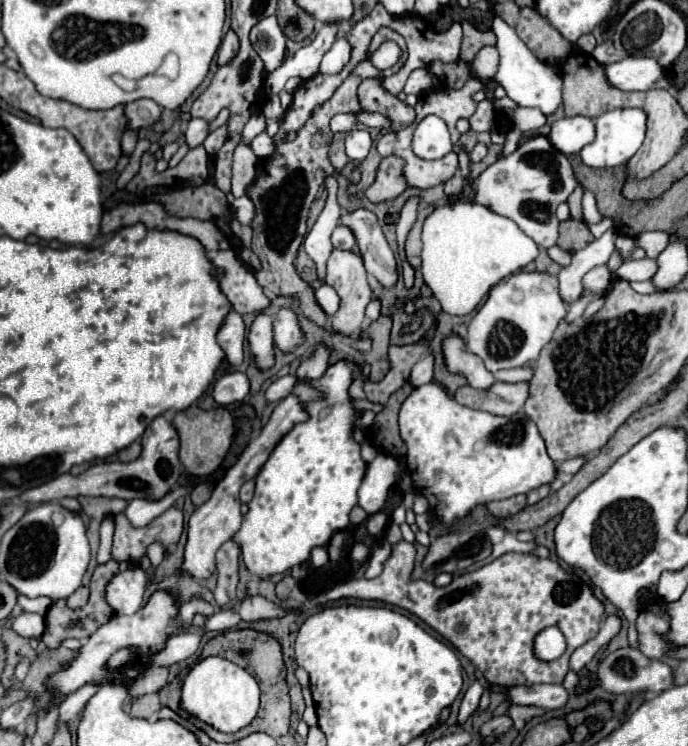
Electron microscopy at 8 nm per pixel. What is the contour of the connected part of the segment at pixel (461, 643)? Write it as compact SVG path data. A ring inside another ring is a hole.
M505 554L491 564L479 568L473 572L467 572L453 578L451 584L445 587L433 586L425 580L409 582L399 594L393 596L393 602L387 600L387 596L379 596L379 576L373 580L349 580L335 588L331 588L325 594L319 594L319 598L313 598L303 604L301 610L311 610L313 606L335 602L341 598L359 598L359 600L377 600L387 602L393 606L399 606L415 616L419 616L427 626L431 626L435 632L439 632L443 638L447 638L467 660L475 664L475 668L487 678L489 684L503 684L503 686L533 686L533 684L561 684L565 680L565 674L569 672L569 660L571 654L583 646L587 640L591 640L599 632L599 624L605 612L605 606L599 598L595 598L591 586L583 582L579 576L569 574L561 568L559 562L549 558L539 558L533 554ZM547 626L559 626L561 632L567 638L567 652L552 662L541 662L533 656L533 636Z

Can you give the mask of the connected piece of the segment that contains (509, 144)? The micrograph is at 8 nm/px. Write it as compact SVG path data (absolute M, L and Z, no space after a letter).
M513 128L513 130L509 130L509 132L507 132L507 140L505 140L505 150L503 150L503 154L505 154L505 156L517 150L517 144L519 144L519 136L521 136L521 132L519 132L517 128Z

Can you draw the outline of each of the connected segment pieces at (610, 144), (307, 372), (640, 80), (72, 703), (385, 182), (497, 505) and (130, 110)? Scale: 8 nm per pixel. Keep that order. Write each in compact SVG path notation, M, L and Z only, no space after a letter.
M619 108L619 110L609 110L603 116L595 118L595 140L579 152L583 164L591 168L613 168L625 164L643 144L645 138L645 122L647 116L639 108Z
M319 344L315 352L307 360L303 360L301 366L297 368L297 378L301 382L321 378L329 366L329 356L331 356L331 350L325 344Z
M629 56L625 60L613 62L605 66L605 78L613 88L619 88L623 92L633 90L649 90L657 82L657 78L663 74L663 68L653 58L637 58Z
M85 684L85 688L79 688L77 692L73 692L73 696L69 696L61 706L59 706L59 720L57 724L71 724L83 710L85 702L93 696L93 692L97 692L99 684Z
M385 156L377 168L375 182L365 190L365 196L371 202L385 202L399 196L407 188L405 178L401 176L401 168L401 158Z
M523 494L519 496L513 496L513 498L507 498L507 500L499 500L499 502L491 502L487 504L489 512L497 518L507 518L507 516L513 516L517 514L519 510L523 510L527 506L527 498Z
M141 98L141 100L129 102L125 106L125 114L129 118L131 128L145 128L145 126L151 126L151 124L155 124L159 120L161 108L153 100Z

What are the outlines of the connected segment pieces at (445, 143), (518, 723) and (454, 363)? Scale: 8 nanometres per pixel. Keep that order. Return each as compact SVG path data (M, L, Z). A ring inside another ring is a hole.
M439 116L423 118L413 134L413 152L423 160L443 158L453 150L447 124Z
M511 706L511 710L509 710L509 716L513 718L513 724L517 730L523 730L531 718L543 716L543 714L545 714L545 710L537 708L537 706Z
M451 334L451 336L443 338L441 350L443 350L443 356L445 356L447 370L451 374L465 376L469 386L485 390L495 382L493 374L485 368L483 360L467 350L465 340L459 334Z

